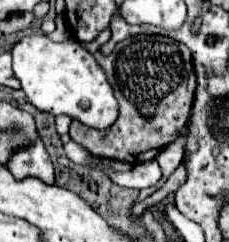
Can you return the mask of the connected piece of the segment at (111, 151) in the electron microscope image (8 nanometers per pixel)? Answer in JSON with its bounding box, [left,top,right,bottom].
[69,34,195,164]

